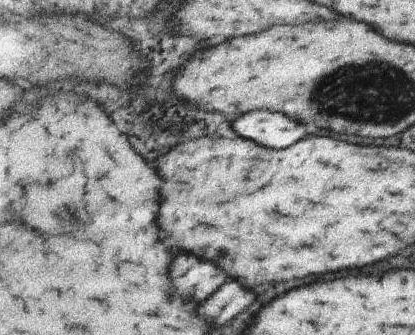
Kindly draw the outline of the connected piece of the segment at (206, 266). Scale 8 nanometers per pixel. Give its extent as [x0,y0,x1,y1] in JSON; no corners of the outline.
[169,254,227,302]

